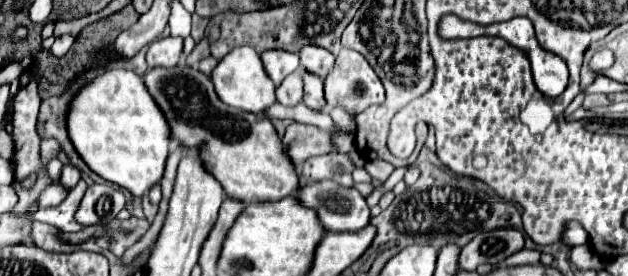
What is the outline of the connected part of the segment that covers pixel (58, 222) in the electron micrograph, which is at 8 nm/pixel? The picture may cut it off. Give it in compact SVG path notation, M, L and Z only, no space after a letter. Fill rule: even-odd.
M79 182L79 184L67 194L67 198L65 198L59 206L40 208L36 212L28 213L27 218L29 218L29 220L32 219L34 221L51 224L51 226L55 226L55 228L59 228L59 230L65 230L65 232L83 230L81 225L75 222L73 216L75 216L75 210L77 210L77 206L79 206L85 190L87 190L85 182Z

